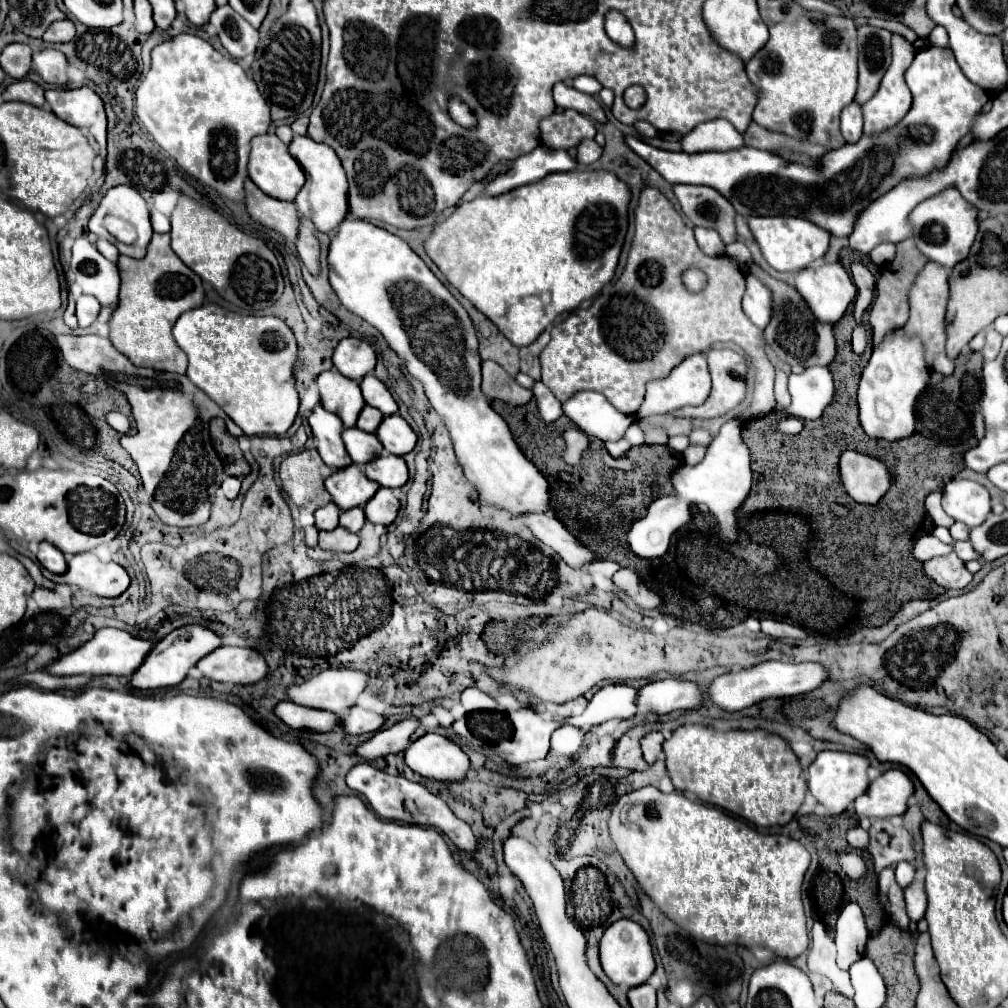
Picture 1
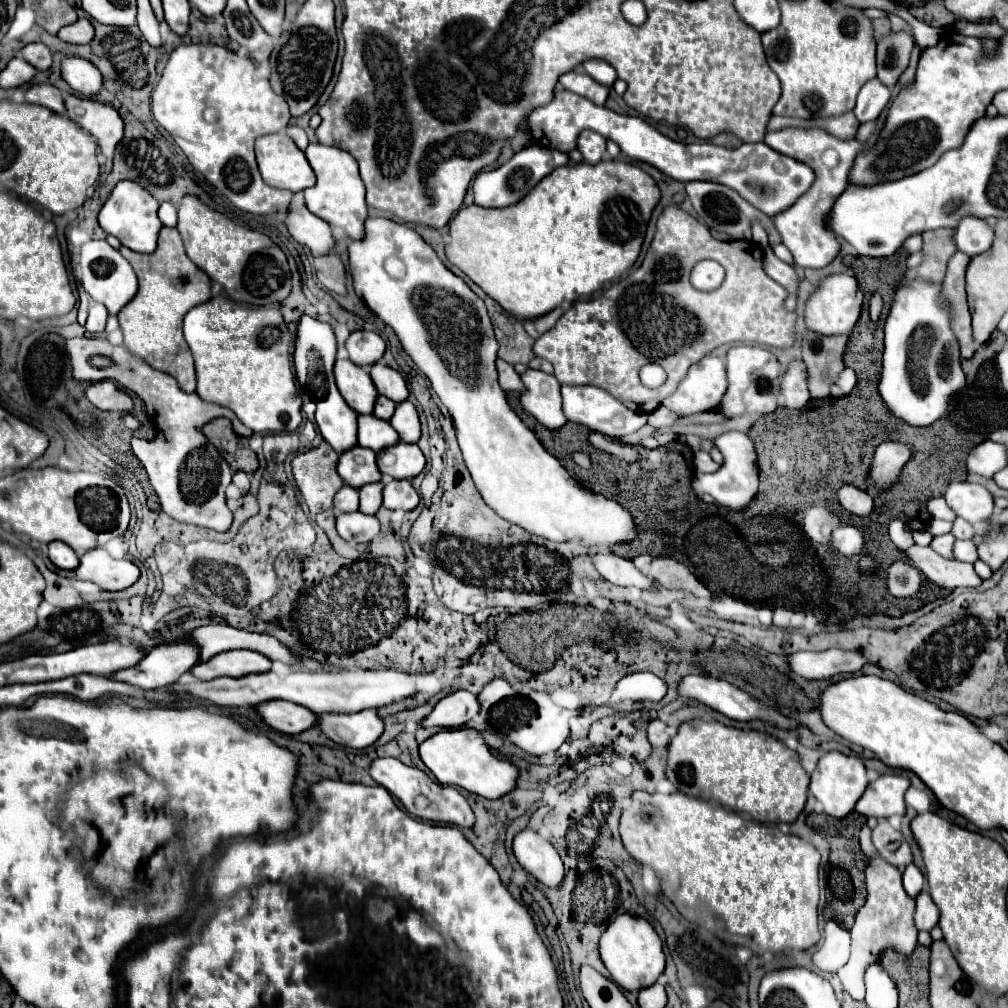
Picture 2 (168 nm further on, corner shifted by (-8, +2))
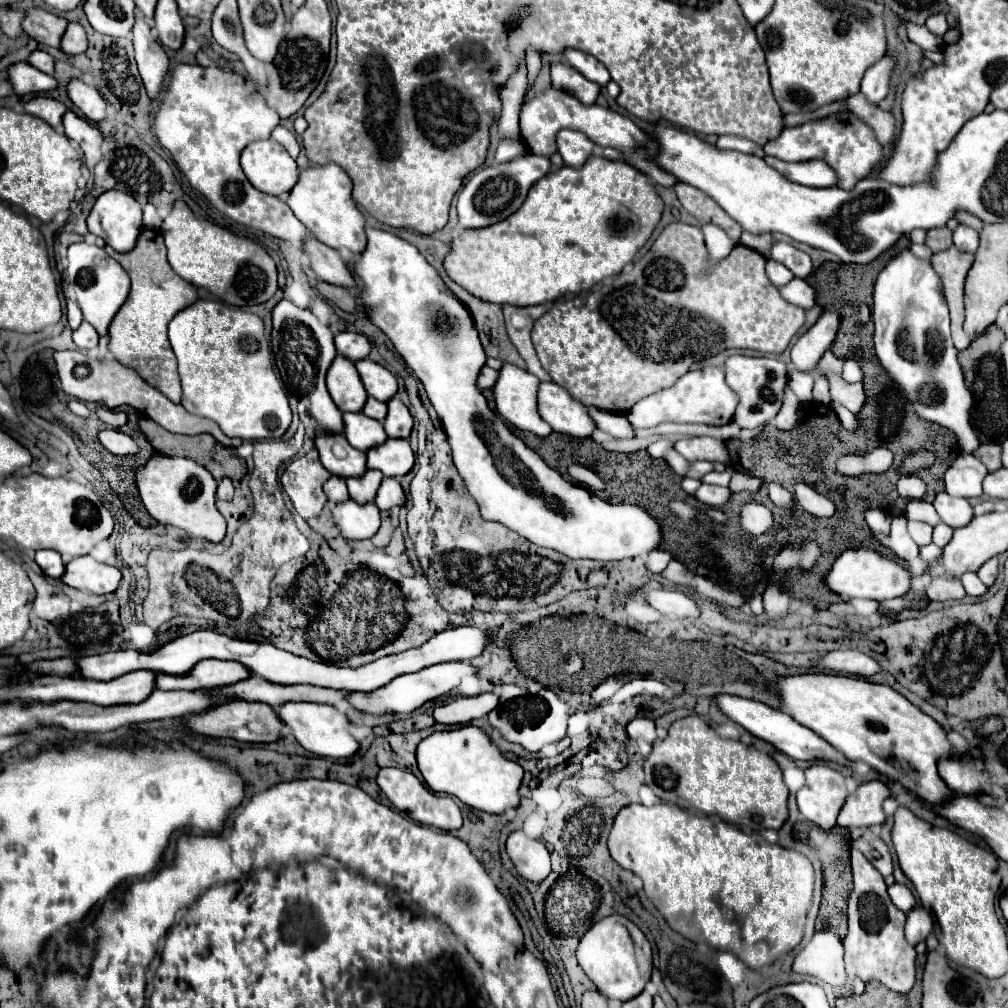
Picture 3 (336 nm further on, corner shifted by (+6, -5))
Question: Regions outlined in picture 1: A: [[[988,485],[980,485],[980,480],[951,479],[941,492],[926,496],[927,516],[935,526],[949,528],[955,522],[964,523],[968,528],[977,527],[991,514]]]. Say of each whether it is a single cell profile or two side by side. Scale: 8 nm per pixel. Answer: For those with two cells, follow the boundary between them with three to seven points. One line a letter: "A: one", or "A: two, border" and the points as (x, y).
A: two, border (941, 492), (940, 506), (955, 521)

